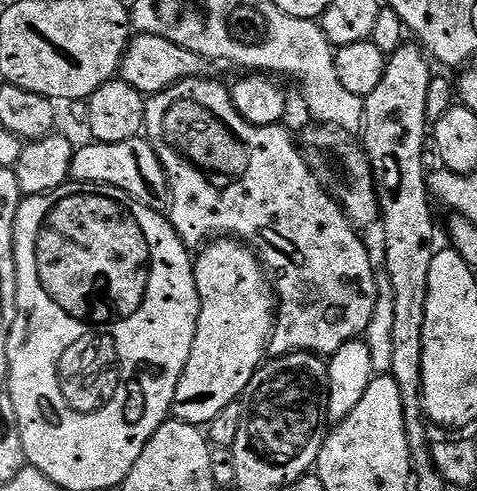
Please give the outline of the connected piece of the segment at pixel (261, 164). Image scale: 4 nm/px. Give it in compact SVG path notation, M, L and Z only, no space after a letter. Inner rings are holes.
M214 76L186 78L183 82L169 86L164 92L153 95L146 104L146 125L144 134L154 144L156 156L160 156L160 164L164 164L164 172L170 181L170 208L168 217L180 240L188 248L201 248L211 240L232 238L247 246L258 255L267 275L272 279L276 295L276 317L274 333L270 335L269 353L274 356L295 354L297 350L306 350L310 354L329 356L335 354L344 344L361 339L368 328L368 320L372 320L374 305L378 299L378 278L374 274L374 266L370 263L370 254L364 243L358 239L359 231L355 229L346 211L339 206L335 198L316 180L316 176L308 168L299 143L285 130L285 125L257 126L248 124L240 112L236 112L234 101L228 86L217 82Z

